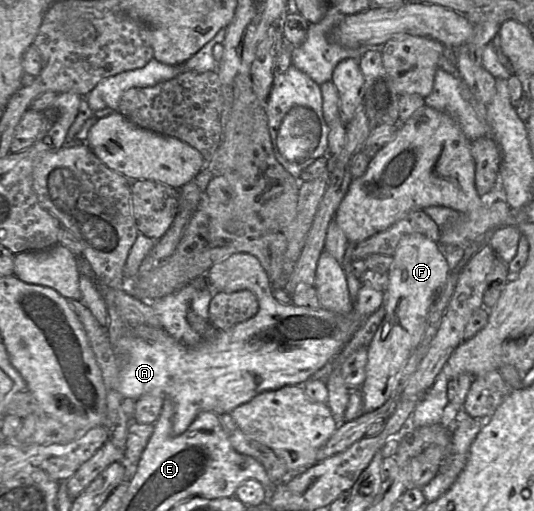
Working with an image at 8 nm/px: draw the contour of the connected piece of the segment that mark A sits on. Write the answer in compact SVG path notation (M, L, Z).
M237 253L228 258L221 260L219 263L212 265L205 274L207 286L210 287L212 292L219 293L233 293L241 290L250 290L254 293L258 301L258 312L255 316L249 320L237 324L228 330L218 330L217 333L209 340L202 341L200 344L194 347L187 347L174 339L168 334L162 327L152 327L148 325L138 325L134 327L127 327L126 332L118 339L115 344L116 351L125 359L125 363L121 366L119 371L118 391L122 397L130 398L134 401L147 394L161 394L164 397L170 398L175 405L175 412L172 421L172 429L175 435L183 434L195 420L195 418L204 411L211 411L217 415L230 415L231 411L236 407L249 402L258 394L277 390L286 385L302 385L304 382L314 375L320 368L322 368L329 360L336 356L343 347L351 340L354 333L360 328L364 320L370 316L373 312L379 309L383 305L384 294L382 291L369 288L362 285L359 289L357 298L353 303L353 310L350 314L343 315L338 314L324 308L311 309L303 306L296 306L292 302L287 304L281 304L272 295L272 287L268 275L259 260L247 253Z

